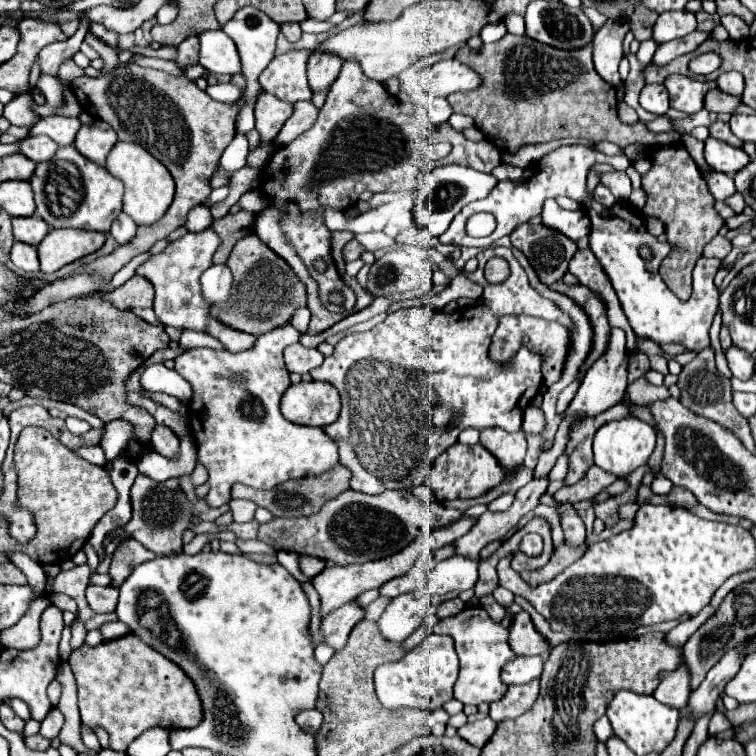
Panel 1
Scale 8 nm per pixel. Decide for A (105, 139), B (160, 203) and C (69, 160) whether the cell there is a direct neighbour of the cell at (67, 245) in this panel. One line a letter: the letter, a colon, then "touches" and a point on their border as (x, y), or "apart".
A: apart
B: apart
C: touches (78, 229)

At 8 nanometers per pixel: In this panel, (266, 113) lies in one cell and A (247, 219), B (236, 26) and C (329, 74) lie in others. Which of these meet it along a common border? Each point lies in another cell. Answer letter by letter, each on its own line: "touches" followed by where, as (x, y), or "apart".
A: apart
B: touches (253, 109)
C: apart

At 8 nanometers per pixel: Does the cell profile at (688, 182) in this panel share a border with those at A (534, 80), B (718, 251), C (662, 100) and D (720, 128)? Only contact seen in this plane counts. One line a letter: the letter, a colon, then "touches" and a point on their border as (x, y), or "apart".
A: touches (664, 144)
B: touches (706, 244)
C: apart
D: apart

